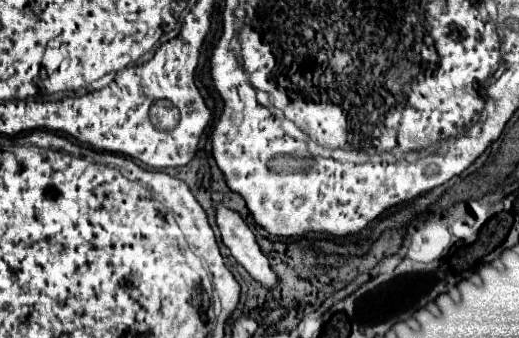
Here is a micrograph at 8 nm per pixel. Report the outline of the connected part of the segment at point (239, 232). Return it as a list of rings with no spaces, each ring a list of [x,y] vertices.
[[[216,205],[216,225],[220,229],[222,243],[230,249],[232,257],[264,287],[274,287],[278,283],[268,259],[260,251],[254,233],[244,223],[244,219],[226,205]]]

